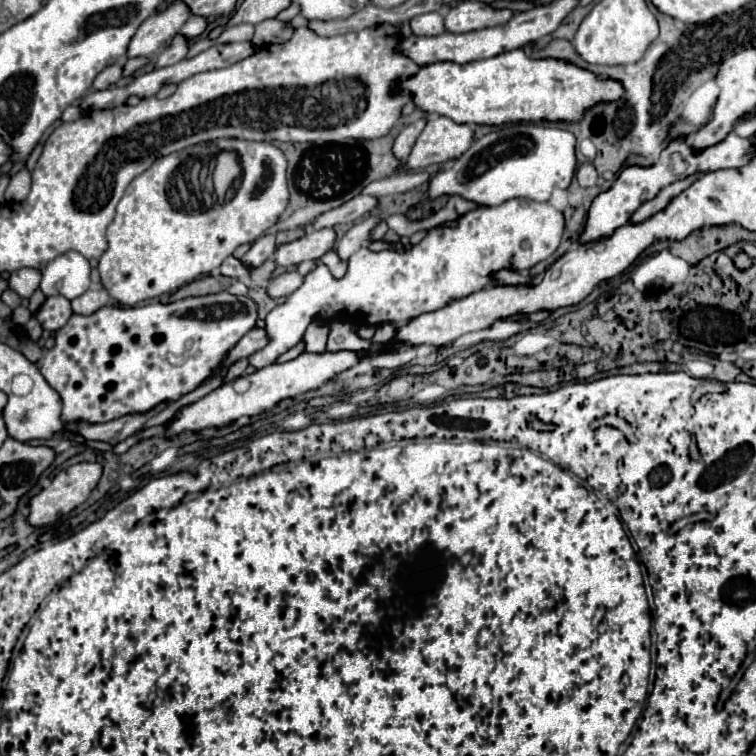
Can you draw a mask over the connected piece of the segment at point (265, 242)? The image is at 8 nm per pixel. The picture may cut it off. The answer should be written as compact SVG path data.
M264 234L262 238L258 238L258 240L252 244L250 252L242 258L242 262L244 262L246 266L250 266L250 268L258 268L264 260L268 260L268 258L272 256L274 248L276 248L276 236L274 236L274 234Z

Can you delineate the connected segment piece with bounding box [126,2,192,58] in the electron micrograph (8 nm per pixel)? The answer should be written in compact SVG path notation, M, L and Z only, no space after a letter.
M172 2L168 4L168 8L158 10L142 22L128 46L126 56L154 56L178 34L178 30L190 16L192 14L184 2Z

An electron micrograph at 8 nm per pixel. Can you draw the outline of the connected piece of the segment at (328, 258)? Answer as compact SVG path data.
M334 252L324 254L320 260L330 268L330 272L332 272L334 278L342 278L346 274L346 262L342 262Z

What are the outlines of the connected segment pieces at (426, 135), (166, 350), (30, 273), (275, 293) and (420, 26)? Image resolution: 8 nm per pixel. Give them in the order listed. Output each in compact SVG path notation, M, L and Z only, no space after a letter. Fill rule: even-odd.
M434 116L418 136L412 154L406 160L408 168L426 168L460 158L472 144L472 128L456 124L446 116Z
M230 292L206 294L206 296L190 296L170 304L152 302L144 306L102 306L100 310L82 316L72 314L70 322L62 330L56 332L56 344L50 348L42 362L40 374L44 380L60 394L64 408L62 408L62 422L90 422L90 424L104 424L126 414L146 414L154 406L162 402L176 402L184 394L194 392L200 384L204 384L224 362L226 354L240 342L240 338L256 326L258 320L258 306L250 296L234 296ZM168 354L180 356L186 354L182 364L170 364Z
M20 268L16 272L10 274L10 288L14 292L18 292L22 298L30 298L32 292L38 288L40 284L40 272L34 268Z
M290 270L290 272L284 272L280 274L278 278L274 278L268 286L268 294L272 298L280 298L280 296L290 296L300 284L304 282L304 276L298 274L296 270Z
M428 12L410 20L410 30L416 36L436 36L444 32L444 18L440 12Z

